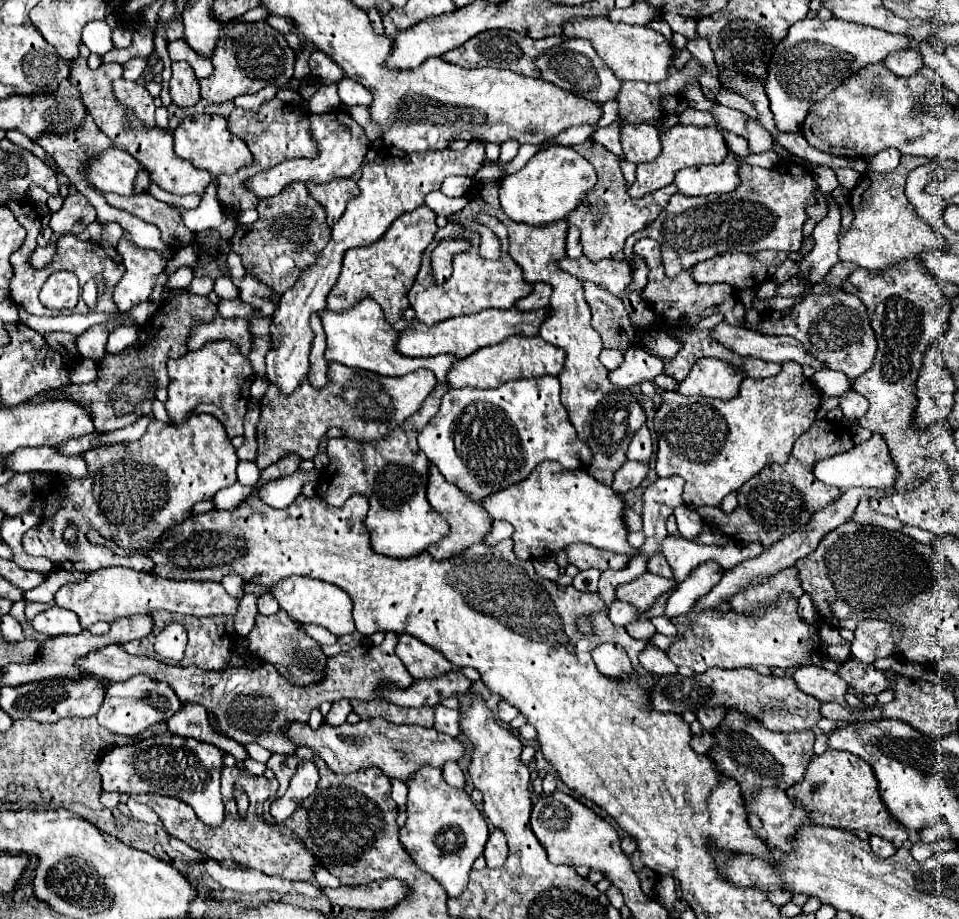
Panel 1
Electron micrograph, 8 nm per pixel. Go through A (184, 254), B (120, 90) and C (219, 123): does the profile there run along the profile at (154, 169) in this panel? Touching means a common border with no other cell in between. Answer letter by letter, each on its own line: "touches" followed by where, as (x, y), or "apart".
A: apart
B: touches (128, 110)
C: touches (187, 159)

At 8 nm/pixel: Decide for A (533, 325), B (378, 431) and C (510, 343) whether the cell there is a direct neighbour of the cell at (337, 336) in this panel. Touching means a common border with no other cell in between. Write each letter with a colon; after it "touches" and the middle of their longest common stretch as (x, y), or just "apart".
A: touches (419, 357)
B: touches (385, 375)
C: touches (448, 370)

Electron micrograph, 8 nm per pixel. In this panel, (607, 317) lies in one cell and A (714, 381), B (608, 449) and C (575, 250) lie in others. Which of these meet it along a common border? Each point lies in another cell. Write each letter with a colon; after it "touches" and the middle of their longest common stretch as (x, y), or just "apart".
A: apart
B: touches (591, 315)
C: apart

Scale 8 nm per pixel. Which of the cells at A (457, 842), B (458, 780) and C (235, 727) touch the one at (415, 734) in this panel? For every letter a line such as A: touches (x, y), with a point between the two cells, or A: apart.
A: touches (421, 769)
B: touches (449, 762)
C: touches (288, 734)

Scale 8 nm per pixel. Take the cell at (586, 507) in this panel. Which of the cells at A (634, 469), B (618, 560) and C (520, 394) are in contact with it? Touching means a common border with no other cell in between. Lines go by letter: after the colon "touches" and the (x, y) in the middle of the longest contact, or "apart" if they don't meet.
A: touches (615, 491)
B: touches (599, 547)
C: touches (530, 473)

